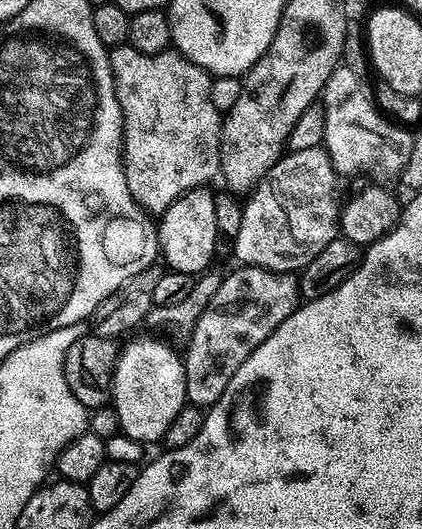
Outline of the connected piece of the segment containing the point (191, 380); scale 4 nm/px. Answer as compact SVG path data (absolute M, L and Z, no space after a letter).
M248 265L234 268L226 274L207 309L203 309L187 340L189 348L183 351L185 398L192 406L202 409L219 401L223 389L227 389L227 381L235 377L235 369L299 306L299 283L292 274Z

